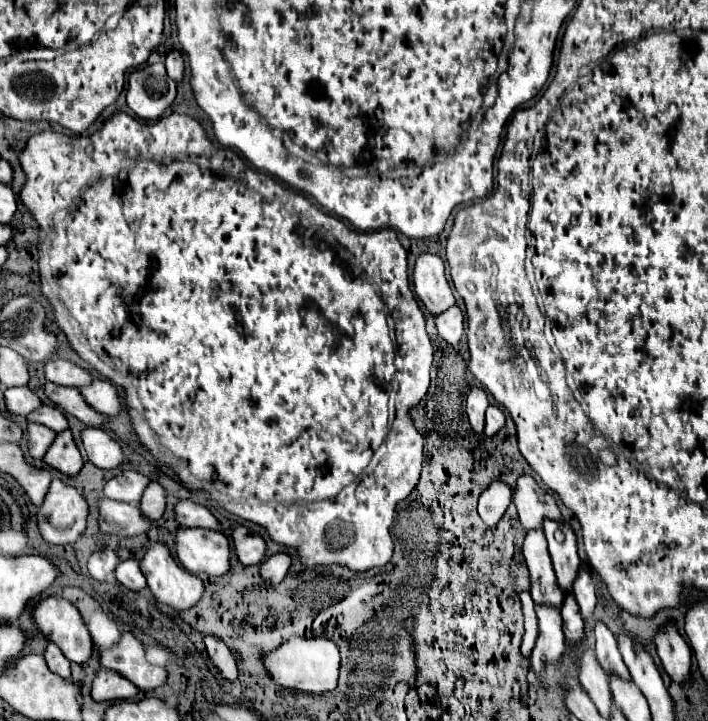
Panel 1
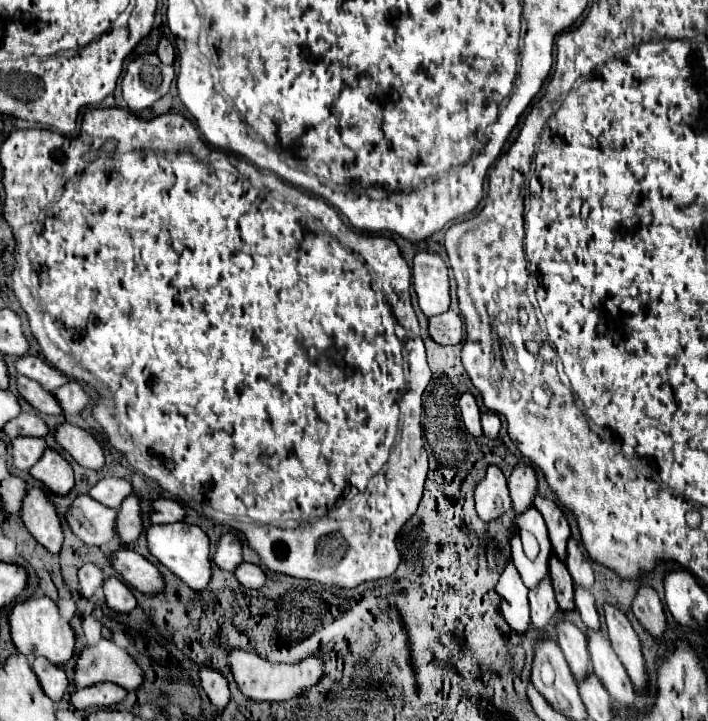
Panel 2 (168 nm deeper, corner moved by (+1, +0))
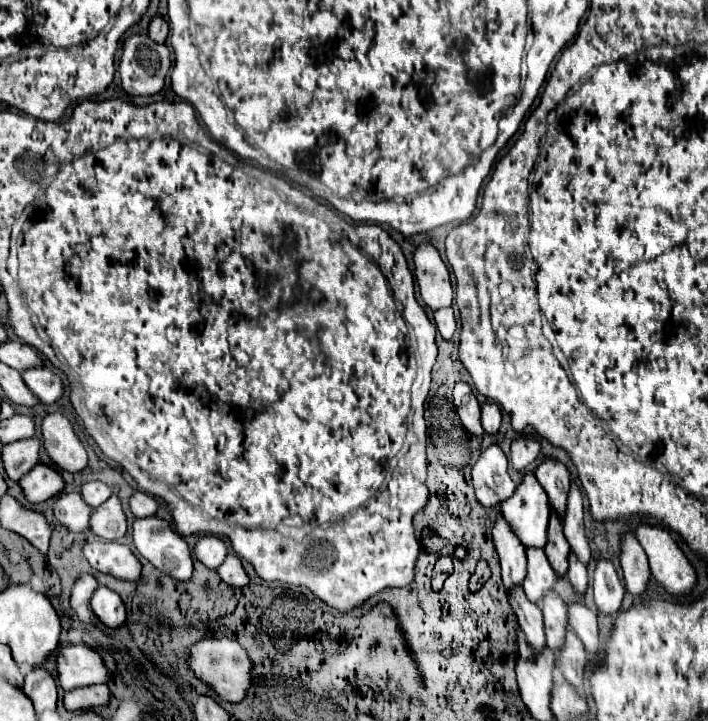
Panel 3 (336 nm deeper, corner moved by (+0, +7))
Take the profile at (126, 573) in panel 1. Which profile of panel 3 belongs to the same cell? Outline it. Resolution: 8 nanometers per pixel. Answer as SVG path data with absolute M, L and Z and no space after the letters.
M99 586L95 590L91 598L91 610L107 628L121 628L125 624L125 616L127 616L125 604L113 590L105 586Z

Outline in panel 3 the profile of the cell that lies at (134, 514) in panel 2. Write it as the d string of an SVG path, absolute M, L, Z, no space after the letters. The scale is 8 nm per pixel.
M117 496L97 506L89 518L89 530L105 540L119 540L127 532L127 518Z

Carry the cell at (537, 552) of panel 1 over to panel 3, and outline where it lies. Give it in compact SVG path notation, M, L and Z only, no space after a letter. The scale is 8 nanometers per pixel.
M527 472L515 494L501 504L503 516L513 524L519 540L525 546L543 548L547 540L549 498L533 472Z

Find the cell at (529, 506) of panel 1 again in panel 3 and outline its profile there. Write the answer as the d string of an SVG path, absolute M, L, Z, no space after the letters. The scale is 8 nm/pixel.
M519 436L511 442L511 462L513 468L523 472L527 466L531 466L537 460L537 454L541 450L541 444L535 436Z

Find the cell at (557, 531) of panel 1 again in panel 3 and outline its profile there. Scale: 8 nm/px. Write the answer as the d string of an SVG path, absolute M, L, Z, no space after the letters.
M547 458L537 466L535 476L537 476L539 484L545 488L551 506L557 508L557 512L561 512L561 516L563 516L565 500L567 500L567 492L569 492L569 470L567 470L567 466Z

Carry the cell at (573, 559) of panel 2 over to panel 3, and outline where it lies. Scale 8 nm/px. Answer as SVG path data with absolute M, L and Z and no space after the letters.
M571 482L569 494L567 494L567 510L563 514L565 524L565 538L571 544L571 550L577 554L577 558L585 560L585 564L591 558L591 550L585 538L585 526L583 526L583 496L575 482Z

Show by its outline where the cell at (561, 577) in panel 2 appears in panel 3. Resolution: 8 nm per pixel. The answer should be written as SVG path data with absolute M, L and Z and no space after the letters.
M551 510L547 534L549 534L549 538L547 538L547 544L545 544L545 552L547 552L549 562L553 564L553 570L557 572L557 576L563 576L567 572L567 556L569 556L571 548L565 540L565 534L563 534L561 516L555 510Z

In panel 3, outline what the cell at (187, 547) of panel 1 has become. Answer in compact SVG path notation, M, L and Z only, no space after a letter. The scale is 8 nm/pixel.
M155 516L133 522L133 544L137 552L157 570L175 578L189 580L193 574L193 558L187 542L173 528Z

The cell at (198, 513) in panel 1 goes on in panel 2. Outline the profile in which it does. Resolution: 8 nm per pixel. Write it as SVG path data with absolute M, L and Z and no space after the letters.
M174 499L154 501L154 511L150 515L152 523L176 523L176 521L184 521L184 519L186 519L186 511L184 511L182 503L174 501Z

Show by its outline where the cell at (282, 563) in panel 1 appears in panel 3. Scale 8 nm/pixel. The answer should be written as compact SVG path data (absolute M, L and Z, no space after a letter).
M227 554L223 564L217 568L217 572L219 572L219 578L229 586L243 588L243 586L249 584L249 578L247 578L247 574L243 570L243 564L235 554Z

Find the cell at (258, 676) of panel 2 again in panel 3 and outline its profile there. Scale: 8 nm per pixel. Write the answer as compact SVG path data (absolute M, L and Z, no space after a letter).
M207 636L189 648L187 664L197 680L201 680L205 686L215 690L219 702L237 704L245 698L249 684L251 684L251 662L247 658L247 652L239 646L239 642L235 642L227 636L223 636L223 638Z

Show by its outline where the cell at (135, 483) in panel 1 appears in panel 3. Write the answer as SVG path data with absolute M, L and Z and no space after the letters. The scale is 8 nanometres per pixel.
M87 482L81 486L81 496L87 502L87 506L97 508L111 496L111 488L103 482Z

